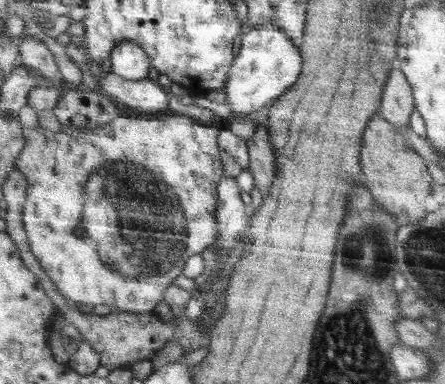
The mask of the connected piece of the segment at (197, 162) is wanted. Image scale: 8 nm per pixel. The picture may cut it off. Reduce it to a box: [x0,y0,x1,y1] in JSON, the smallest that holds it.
[16,113,224,313]

